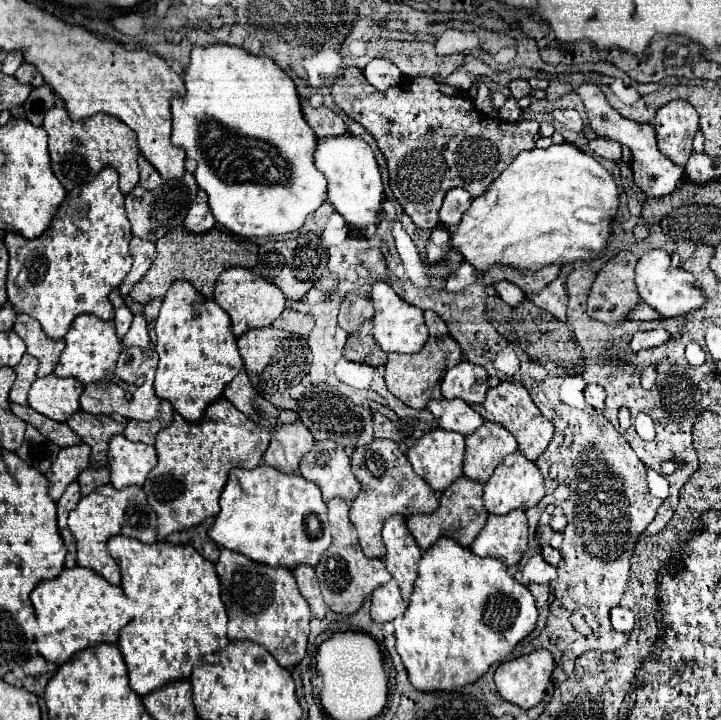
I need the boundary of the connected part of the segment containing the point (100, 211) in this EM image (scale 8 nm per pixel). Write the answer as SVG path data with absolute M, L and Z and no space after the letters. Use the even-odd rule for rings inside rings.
M104 167L94 181L70 191L56 215L50 221L50 227L36 239L26 239L18 233L6 233L4 243L10 253L8 267L8 301L18 313L32 315L44 329L50 339L62 339L74 321L82 313L92 313L104 321L114 317L114 307L108 299L110 291L116 289L126 277L132 266L129 243L132 239L130 223L124 211L124 195L118 189L118 173L112 167Z

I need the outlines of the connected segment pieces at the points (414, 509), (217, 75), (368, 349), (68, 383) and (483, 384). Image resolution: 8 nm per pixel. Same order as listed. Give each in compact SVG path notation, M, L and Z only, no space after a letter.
M374 439L372 443L364 447L356 447L352 455L352 473L360 481L362 491L352 501L350 507L350 521L354 523L360 539L360 547L368 557L384 557L386 547L382 541L382 523L394 513L400 513L404 517L416 515L416 513L434 513L438 507L438 499L430 485L420 479L408 457L398 449L394 441L386 439Z
M216 43L210 47L202 47L202 45L194 45L192 53L190 53L190 63L184 69L184 85L186 85L186 95L180 97L172 97L172 135L174 135L174 145L186 151L186 157L194 159L198 163L196 167L196 181L200 185L202 191L208 193L208 205L210 211L214 215L214 219L224 225L226 229L230 229L236 235L242 237L280 237L280 235L290 235L296 233L308 215L312 215L326 199L326 179L320 171L316 171L314 167L314 151L318 147L318 137L314 135L314 129L306 123L306 117L302 115L302 105L300 105L300 95L298 89L294 85L294 81L270 59L270 57L258 57L248 53L242 47L236 45L226 45L226 43Z
M370 321L362 323L360 329L348 337L344 353L346 353L346 359L356 361L356 363L366 363L366 365L374 365L374 367L386 363L386 353L376 345L376 341L372 337Z
M54 373L36 379L28 393L28 405L54 421L66 421L80 409L80 395L84 385L74 377L56 377Z
M460 361L456 367L448 369L442 379L442 395L446 399L460 397L468 405L482 403L486 399L488 373L484 367L470 361Z

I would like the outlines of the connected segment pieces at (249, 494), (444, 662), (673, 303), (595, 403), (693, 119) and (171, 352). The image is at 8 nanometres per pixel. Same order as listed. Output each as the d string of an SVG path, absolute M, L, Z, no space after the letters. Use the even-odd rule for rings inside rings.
M264 463L252 471L230 471L220 495L220 513L208 535L220 547L238 551L258 563L288 569L302 563L314 567L332 543L326 503L320 497L318 485L302 479L302 475L286 475Z
M442 537L434 547L422 553L418 563L418 579L410 597L410 605L400 619L394 619L396 651L408 671L410 683L418 691L450 691L476 681L492 663L500 663L512 649L536 627L536 601L532 593L510 577L508 567L492 557L478 557L454 539Z
M652 249L646 255L642 255L638 259L634 271L636 271L636 291L642 299L642 303L650 305L662 317L684 315L684 313L704 305L704 293L696 287L694 277L680 267L676 267L676 269L670 267L670 255L662 249Z
M588 385L588 387L584 389L584 397L586 397L586 401L588 401L594 409L598 409L598 411L604 409L606 393L604 393L602 387L598 387L598 385Z
M670 101L660 107L654 119L658 149L676 165L684 165L692 153L692 139L698 127L698 113L688 101Z
M174 281L162 299L156 319L156 351L160 355L154 379L156 395L168 399L190 423L202 419L204 409L222 397L224 387L244 367L228 313L186 281Z

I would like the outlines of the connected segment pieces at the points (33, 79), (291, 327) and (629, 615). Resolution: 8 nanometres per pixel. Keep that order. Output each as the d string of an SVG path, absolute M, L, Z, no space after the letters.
M22 63L14 77L16 77L20 83L32 85L32 87L40 87L40 85L44 85L42 75L40 75L40 73L36 71L36 67L34 67L34 65L30 65L30 63Z
M286 307L282 311L282 315L272 325L278 327L278 329L286 329L290 333L296 333L300 337L308 337L310 331L314 329L314 317L308 315L308 313L300 313L296 309Z
M614 607L610 611L610 617L612 617L612 627L616 631L622 631L622 633L630 633L634 629L634 621L636 621L636 615L632 609L624 609L624 607Z

